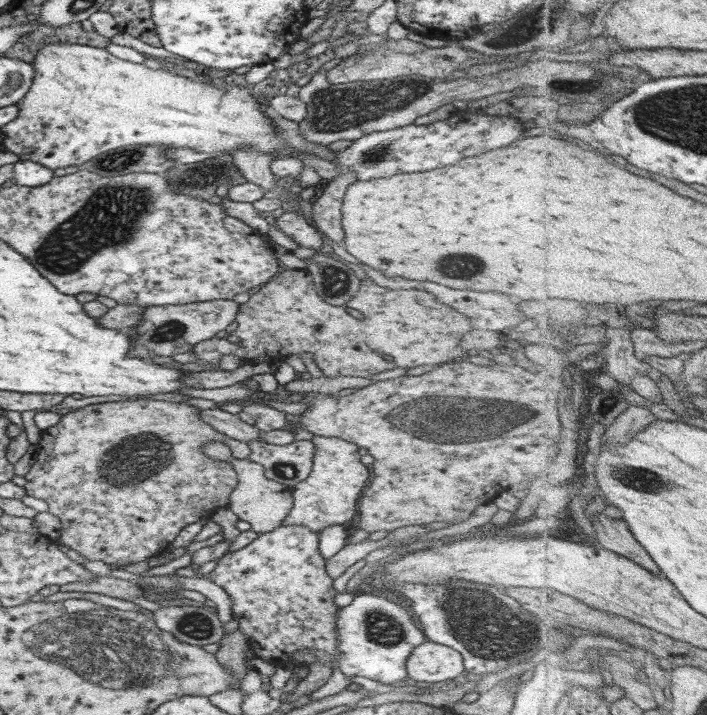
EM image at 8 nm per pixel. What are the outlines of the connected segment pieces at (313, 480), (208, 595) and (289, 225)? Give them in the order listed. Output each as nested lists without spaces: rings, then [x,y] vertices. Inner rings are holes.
[[[315,436],[310,442],[313,447],[312,472],[291,489],[292,506],[281,525],[301,525],[315,533],[333,524],[346,525],[355,516],[355,502],[359,492],[370,478],[369,467],[363,466],[355,444],[336,437]]]
[[[177,576],[177,583],[179,583],[179,588],[200,592],[209,604],[220,610],[218,618],[222,623],[229,622],[232,619],[231,599],[219,585],[210,580],[205,580],[205,578],[184,576]]]
[[[300,210],[298,212],[285,211],[276,220],[275,225],[297,243],[297,248],[309,247],[316,250],[316,252],[321,248],[323,240],[319,230],[315,226],[307,224]]]

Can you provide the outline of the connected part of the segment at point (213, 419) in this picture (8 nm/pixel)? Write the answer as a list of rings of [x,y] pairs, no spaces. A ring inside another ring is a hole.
[[[220,409],[200,410],[200,418],[215,431],[241,443],[249,443],[262,438],[263,433],[257,428],[242,422],[237,415],[228,414]]]

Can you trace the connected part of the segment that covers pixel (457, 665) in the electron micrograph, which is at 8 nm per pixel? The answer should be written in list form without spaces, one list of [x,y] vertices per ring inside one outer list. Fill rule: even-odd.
[[[424,640],[405,660],[407,677],[416,682],[450,682],[464,673],[461,655],[448,646]]]

